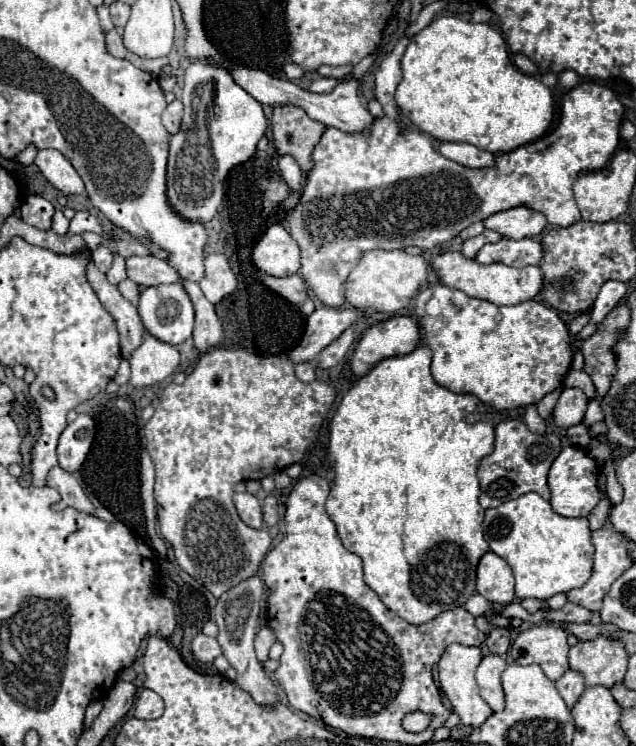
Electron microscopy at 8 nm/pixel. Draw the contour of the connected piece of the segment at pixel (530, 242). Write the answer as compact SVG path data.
M502 239L498 243L488 243L476 255L478 263L504 263L510 267L538 265L542 259L542 245L536 239Z

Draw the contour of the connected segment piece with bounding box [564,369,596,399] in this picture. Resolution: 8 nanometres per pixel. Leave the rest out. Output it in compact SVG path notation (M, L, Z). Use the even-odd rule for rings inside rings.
M570 369L564 383L574 383L574 387L582 389L586 393L588 399L594 399L596 397L596 391L594 391L594 383L590 379L590 375L586 375L584 371L576 371L576 369Z

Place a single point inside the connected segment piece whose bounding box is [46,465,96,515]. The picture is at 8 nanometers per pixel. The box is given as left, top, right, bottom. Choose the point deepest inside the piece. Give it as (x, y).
(64, 482)

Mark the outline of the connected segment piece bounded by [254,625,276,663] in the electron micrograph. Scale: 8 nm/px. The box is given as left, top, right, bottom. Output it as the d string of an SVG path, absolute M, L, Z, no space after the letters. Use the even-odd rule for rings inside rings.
M264 625L260 631L258 631L258 635L256 635L256 643L254 643L254 647L256 647L256 657L264 663L266 659L268 659L268 651L270 651L270 645L274 643L274 631L268 627L268 625Z

